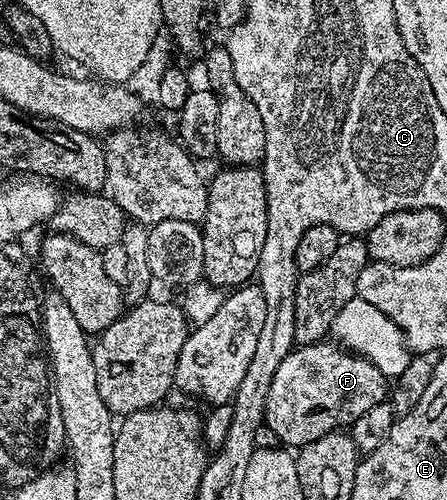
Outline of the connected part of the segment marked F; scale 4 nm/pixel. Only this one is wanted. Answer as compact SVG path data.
M322 340L308 346L296 345L289 352L289 356L281 360L277 373L273 376L273 384L269 384L269 400L265 404L263 417L284 447L298 448L313 440L321 440L321 436L326 434L334 434L340 428L350 427L357 420L357 416L369 412L373 404L388 401L388 398L389 380L377 368L377 364L365 360L360 354L344 350L342 345L334 341Z

